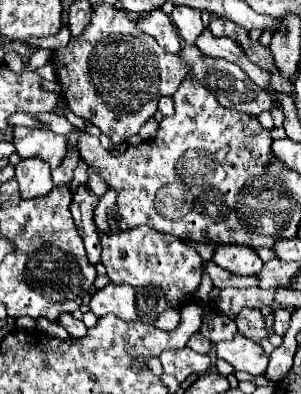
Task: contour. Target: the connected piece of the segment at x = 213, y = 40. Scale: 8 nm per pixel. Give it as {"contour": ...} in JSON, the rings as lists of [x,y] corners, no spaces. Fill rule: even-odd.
{"contour":[[[203,29],[201,35],[197,37],[195,45],[197,45],[207,57],[221,57],[221,59],[227,59],[227,61],[243,67],[245,73],[249,73],[249,77],[251,77],[255,83],[263,85],[263,89],[273,95],[273,89],[267,87],[267,85],[269,85],[269,83],[267,83],[267,81],[269,81],[269,75],[267,75],[267,73],[261,73],[261,69],[257,69],[257,65],[253,65],[253,63],[243,55],[243,51],[237,47],[237,43],[235,43],[233,39],[229,39],[229,37],[213,37],[209,29]]]}

